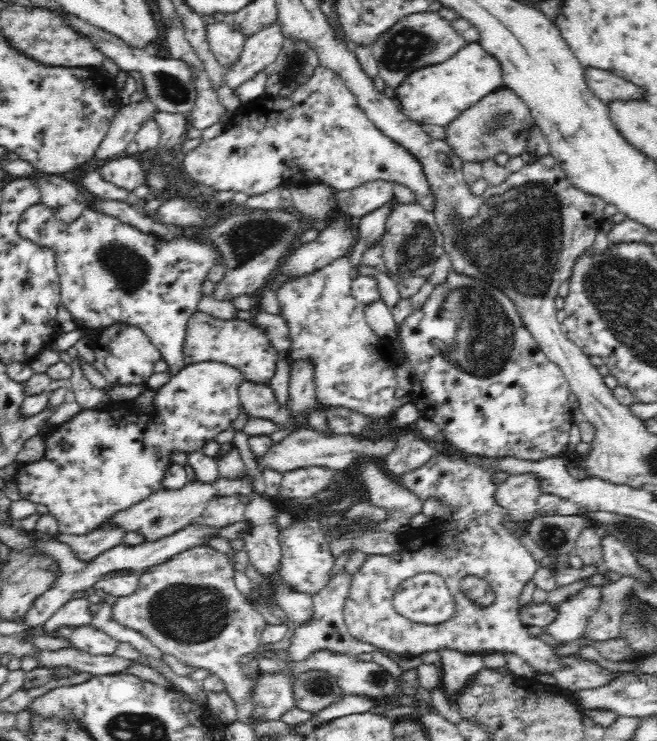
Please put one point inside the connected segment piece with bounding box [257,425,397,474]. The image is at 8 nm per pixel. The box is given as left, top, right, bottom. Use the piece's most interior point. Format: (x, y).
(304, 448)

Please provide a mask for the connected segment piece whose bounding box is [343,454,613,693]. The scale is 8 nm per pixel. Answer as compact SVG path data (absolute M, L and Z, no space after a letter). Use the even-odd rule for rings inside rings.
M438 454L420 468L396 476L396 481L418 495L422 502L430 497L442 499L442 503L448 505L453 514L450 521L431 519L430 526L424 530L406 529L404 534L399 534L402 537L402 548L396 550L401 554L399 561L391 559L391 554L368 554L358 571L352 575L352 586L350 586L350 592L348 592L345 602L343 617L349 633L360 642L368 642L372 646L377 646L380 650L388 650L388 652L404 658L412 658L443 648L463 653L514 652L536 672L551 674L557 680L557 685L560 688L572 693L606 686L613 679L612 671L602 668L602 666L590 662L590 660L584 660L577 655L559 658L549 644L546 644L539 637L535 638L530 635L525 628L525 624L519 619L518 598L520 598L527 582L532 580L539 565L534 557L530 555L530 552L526 550L526 547L520 543L519 539L501 524L508 511L504 511L501 506L496 504L494 493L498 485L492 483L492 476L495 473L493 470L472 465L470 461L448 459L445 454ZM424 572L439 574L445 580L454 597L456 612L450 620L446 620L442 624L425 625L412 622L398 614L393 607L393 596L400 583L415 574ZM466 577L484 579L492 587L495 599L490 606L482 607L466 597L466 593L460 588L461 581Z

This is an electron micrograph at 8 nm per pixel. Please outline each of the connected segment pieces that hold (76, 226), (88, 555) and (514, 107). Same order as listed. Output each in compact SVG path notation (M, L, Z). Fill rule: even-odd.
M32 205L22 213L17 229L26 242L54 249L61 304L73 316L78 328L100 330L114 323L131 324L143 330L148 340L161 352L161 358L168 364L171 377L187 365L182 352L187 324L203 297L202 284L208 270L218 264L219 250L214 245L203 242L196 236L176 236L164 241L89 207L74 222L66 224L58 220L47 206Z
M102 526L93 532L82 535L57 533L56 540L68 544L74 554L82 561L91 561L105 550L118 546L124 540L125 532L117 526Z
M501 87L464 110L458 118L445 126L444 140L462 161L481 163L499 152L518 156L527 147L530 129L536 128L530 109L509 87Z

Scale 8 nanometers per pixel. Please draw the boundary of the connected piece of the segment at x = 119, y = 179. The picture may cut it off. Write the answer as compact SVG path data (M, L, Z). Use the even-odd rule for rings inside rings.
M118 156L106 162L100 169L106 182L132 191L147 184L147 172L138 159L131 156Z

